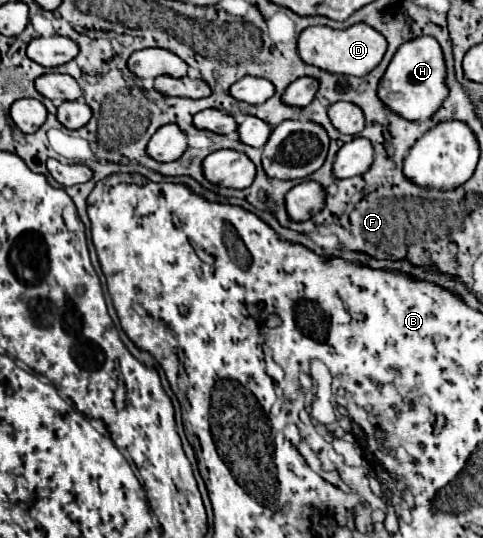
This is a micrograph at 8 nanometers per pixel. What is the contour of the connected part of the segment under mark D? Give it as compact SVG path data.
M364 22L348 26L344 30L334 30L330 26L310 26L298 38L298 54L304 62L346 76L368 74L372 68L380 64L386 50L388 50L388 40L382 34L378 34L378 30L374 30Z

